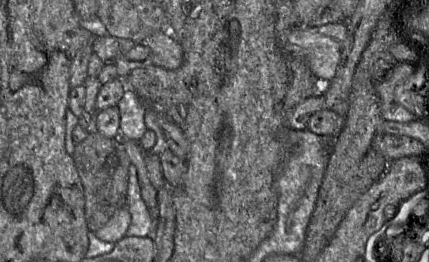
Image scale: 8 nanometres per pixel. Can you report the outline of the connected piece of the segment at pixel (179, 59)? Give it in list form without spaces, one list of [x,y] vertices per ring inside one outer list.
[[[159,30],[143,42],[152,51],[153,64],[168,70],[178,69],[183,62],[183,49],[178,40],[166,30]]]

